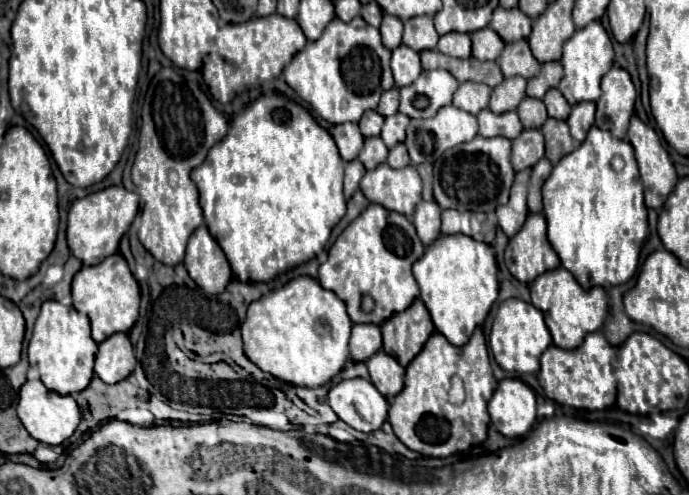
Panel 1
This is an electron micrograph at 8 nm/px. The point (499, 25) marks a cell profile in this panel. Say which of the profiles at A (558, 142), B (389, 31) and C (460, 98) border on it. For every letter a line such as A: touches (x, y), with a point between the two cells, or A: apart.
A: apart
B: apart
C: apart

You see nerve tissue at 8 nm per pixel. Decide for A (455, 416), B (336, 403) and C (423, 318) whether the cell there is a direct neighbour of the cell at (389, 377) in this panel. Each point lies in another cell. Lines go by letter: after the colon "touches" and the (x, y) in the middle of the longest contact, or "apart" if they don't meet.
A: touches (402, 386)
B: touches (378, 389)
C: touches (394, 357)

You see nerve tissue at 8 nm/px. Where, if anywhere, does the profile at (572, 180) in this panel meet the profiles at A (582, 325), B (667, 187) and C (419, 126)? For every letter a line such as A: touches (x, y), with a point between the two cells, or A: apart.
A: touches (579, 281)
B: touches (638, 171)
C: apart

